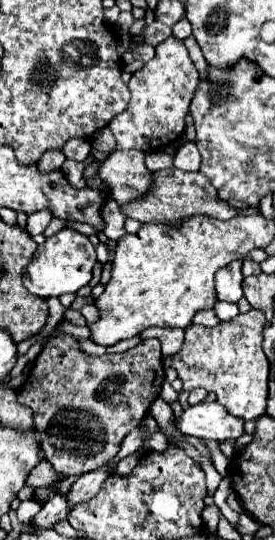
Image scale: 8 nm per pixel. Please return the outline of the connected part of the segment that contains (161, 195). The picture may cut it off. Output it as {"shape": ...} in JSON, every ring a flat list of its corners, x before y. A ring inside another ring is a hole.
{"shape":[[176,168,154,172,154,176,152,176,152,184,150,184,148,192,144,192,144,198,140,198,140,200,132,200,132,202,128,202,128,204,122,204,122,206,120,206,122,214,128,216,128,218,138,220,138,222,142,222,142,224,146,224,146,222,168,222,168,224,178,224,184,216,194,216,194,214,214,216,214,218,218,218,218,220,230,220,232,216,236,216,236,210,230,208,224,200,218,198,218,192,216,192,216,188,208,182,208,178,204,176,204,188,202,188,202,186,196,184,195,176,198,175,195,174,199,173,183,172]]}

